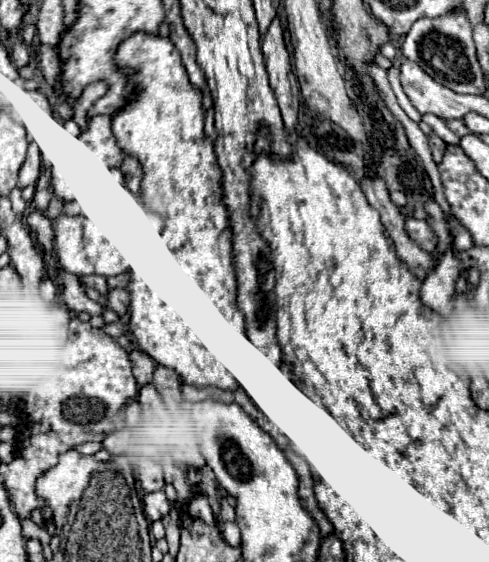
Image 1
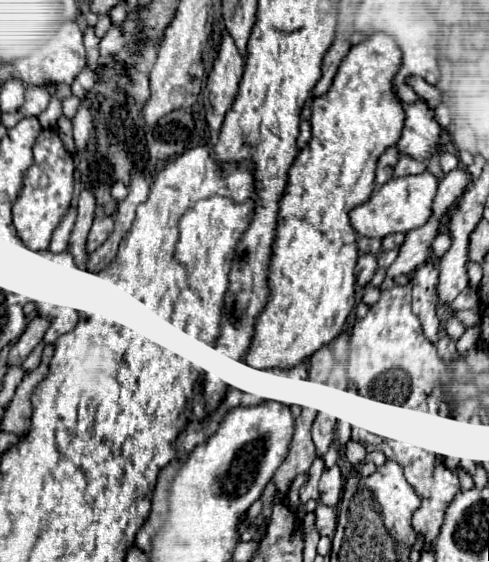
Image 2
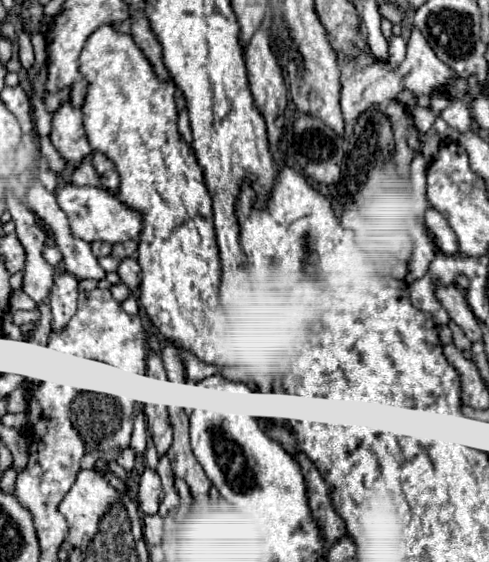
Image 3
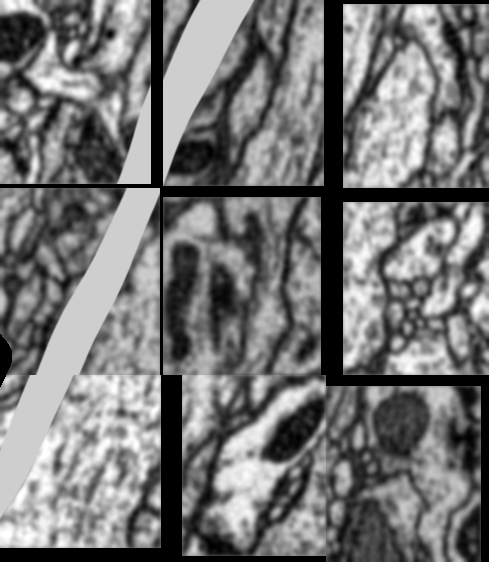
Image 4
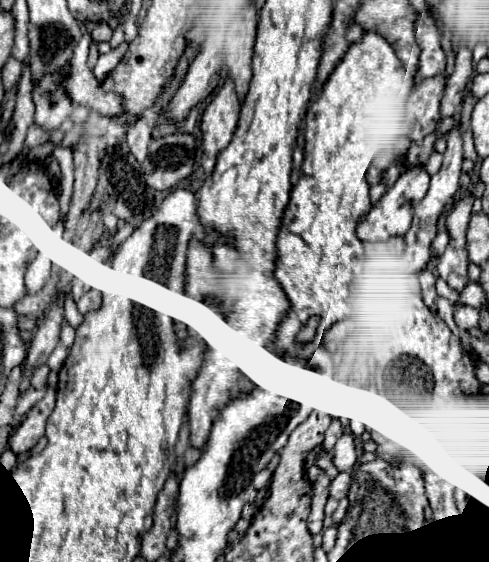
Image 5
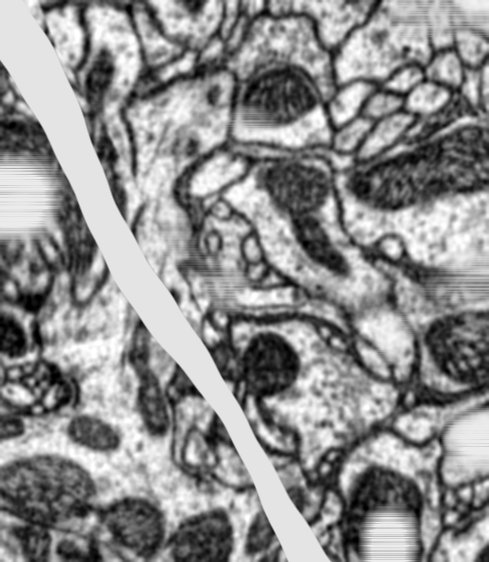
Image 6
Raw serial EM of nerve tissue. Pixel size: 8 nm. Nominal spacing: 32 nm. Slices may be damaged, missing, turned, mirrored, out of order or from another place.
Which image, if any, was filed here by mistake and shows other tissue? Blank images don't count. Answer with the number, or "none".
6

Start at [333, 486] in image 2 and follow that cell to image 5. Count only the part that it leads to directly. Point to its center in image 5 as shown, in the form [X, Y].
[344, 455]

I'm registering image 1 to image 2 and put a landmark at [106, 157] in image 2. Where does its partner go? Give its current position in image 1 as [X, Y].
[403, 167]

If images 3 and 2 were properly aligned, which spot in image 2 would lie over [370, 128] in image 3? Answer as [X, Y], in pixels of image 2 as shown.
[122, 114]

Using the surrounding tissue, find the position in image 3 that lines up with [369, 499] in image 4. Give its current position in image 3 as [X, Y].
[120, 509]

